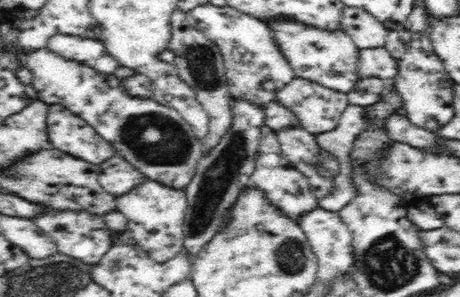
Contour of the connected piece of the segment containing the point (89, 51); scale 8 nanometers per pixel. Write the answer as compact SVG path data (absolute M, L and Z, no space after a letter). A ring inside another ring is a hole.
M54 34L49 38L46 48L51 52L90 66L97 72L114 74L121 67L120 62L111 56L105 45L97 39L83 38L70 34Z

